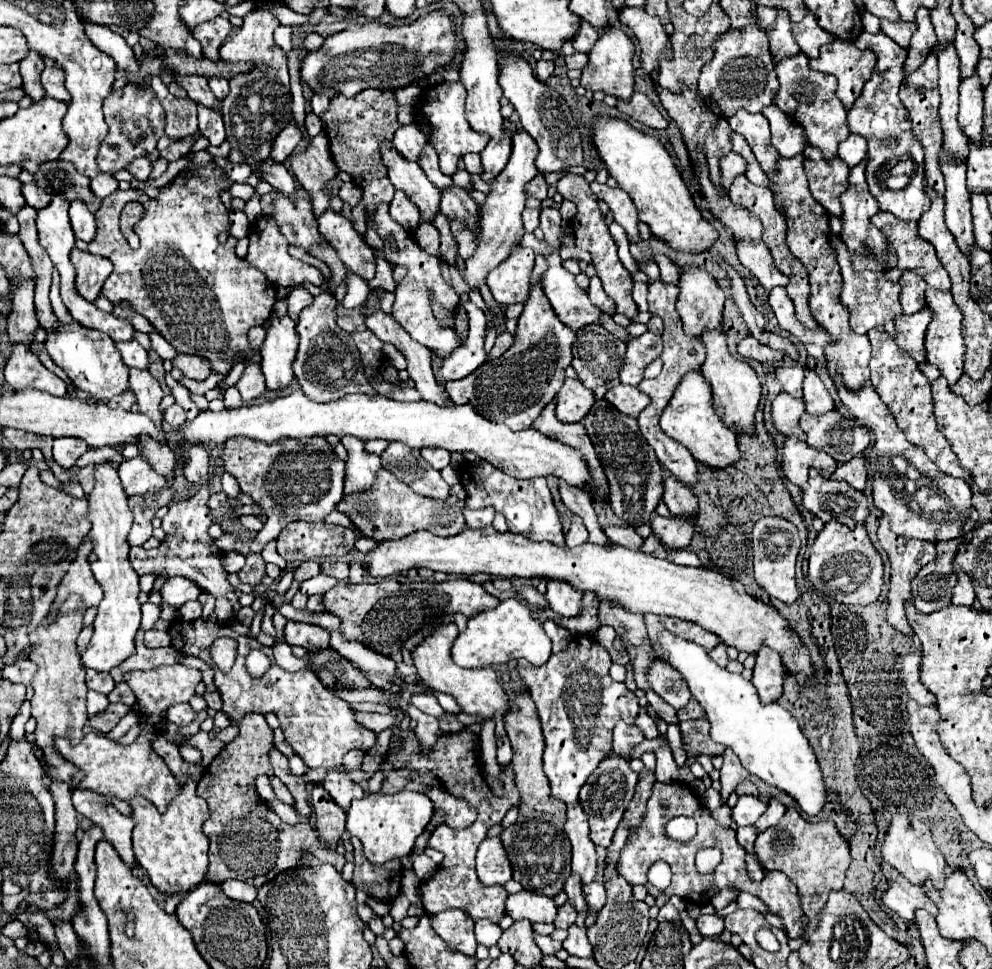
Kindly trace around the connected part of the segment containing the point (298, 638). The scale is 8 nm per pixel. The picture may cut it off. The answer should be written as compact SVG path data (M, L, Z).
M287 622L283 636L285 636L285 642L295 644L295 646L303 646L307 650L329 648L329 632L323 628L317 628L313 624Z

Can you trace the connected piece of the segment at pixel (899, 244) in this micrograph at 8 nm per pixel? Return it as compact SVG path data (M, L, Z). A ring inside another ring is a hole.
M877 212L875 216L871 216L871 224L875 224L875 226L883 232L883 236L887 238L887 242L895 248L897 266L895 266L893 270L887 270L887 272L885 272L885 276L887 276L891 282L897 282L907 270L913 270L913 272L917 272L917 274L927 282L927 286L931 286L931 288L941 288L943 292L947 292L947 290L951 288L951 280L949 280L945 268L941 266L941 262L937 260L935 248L933 248L929 242L925 242L925 240L919 238L919 234L917 234L917 224L915 224L915 222L903 222L903 220L899 220L899 218L891 216L891 212Z

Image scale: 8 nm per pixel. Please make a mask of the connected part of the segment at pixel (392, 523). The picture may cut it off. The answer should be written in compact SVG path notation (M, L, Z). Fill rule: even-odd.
M385 468L377 472L377 482L371 488L371 492L359 494L359 500L361 500L359 510L363 516L369 518L369 522L355 522L355 526L363 532L363 536L375 538L379 542L397 540L417 530L431 530L433 534L439 534L439 536L451 536L465 528L463 514L461 514L463 504L449 506L445 500L433 500L433 498L419 496L411 488L407 488L403 480L399 480L393 472L387 472Z

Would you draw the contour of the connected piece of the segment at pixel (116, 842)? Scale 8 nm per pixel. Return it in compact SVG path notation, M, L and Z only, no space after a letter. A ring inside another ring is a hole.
M75 790L73 792L73 806L79 814L89 818L91 822L99 824L105 832L105 840L113 844L119 858L127 866L135 866L135 856L131 848L131 830L135 826L133 818L123 816L111 804L107 804L99 794L91 790Z

